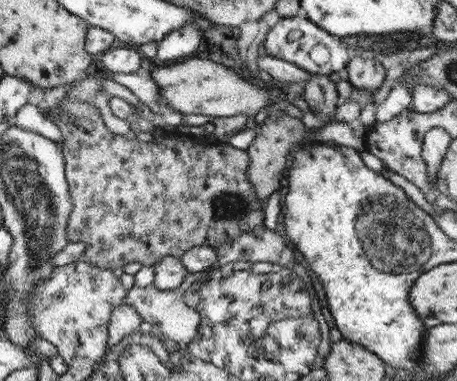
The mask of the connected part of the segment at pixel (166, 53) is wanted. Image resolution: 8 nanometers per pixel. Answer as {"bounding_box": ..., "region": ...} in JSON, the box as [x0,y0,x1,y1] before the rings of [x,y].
{"bounding_box":[153,23,201,62],"region":[[[195,23],[183,25],[181,29],[175,29],[175,31],[169,31],[163,39],[158,41],[157,51],[153,58],[157,62],[162,62],[185,57],[185,55],[193,53],[193,49],[199,45],[201,34],[200,25],[195,25]]]}

